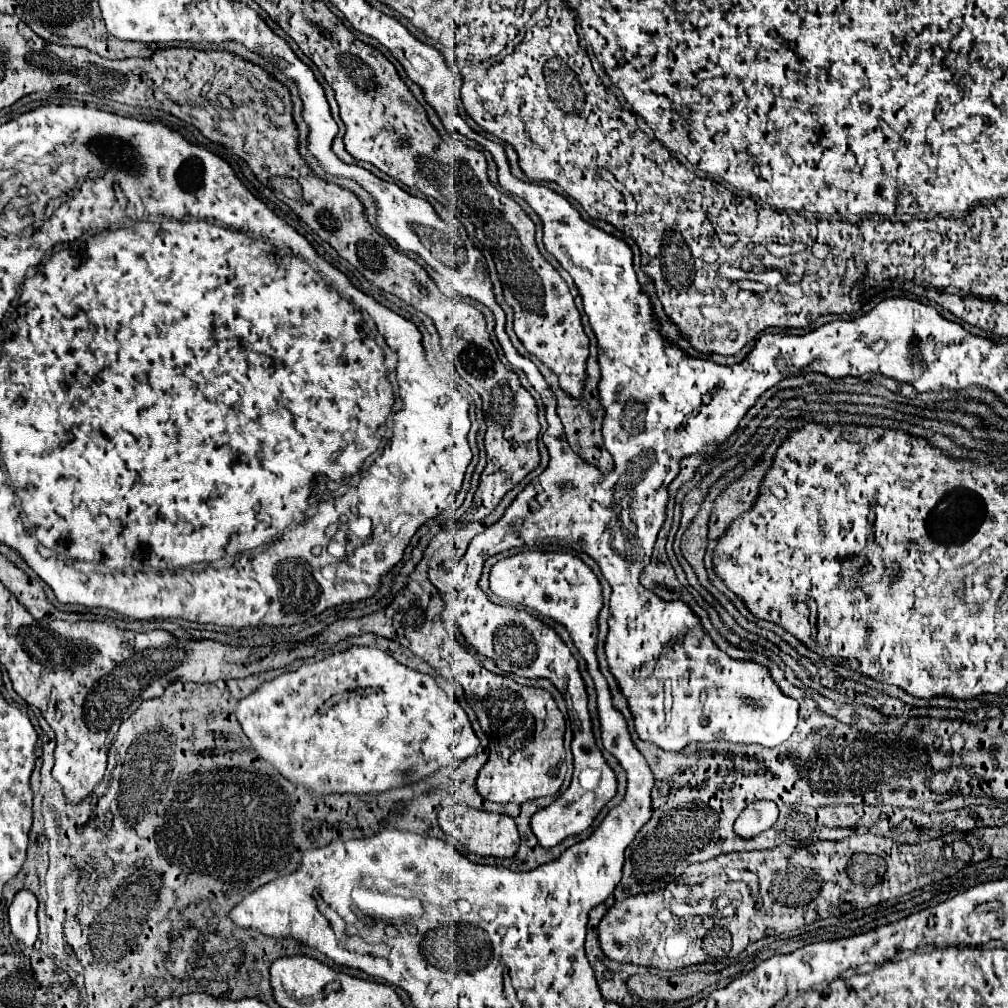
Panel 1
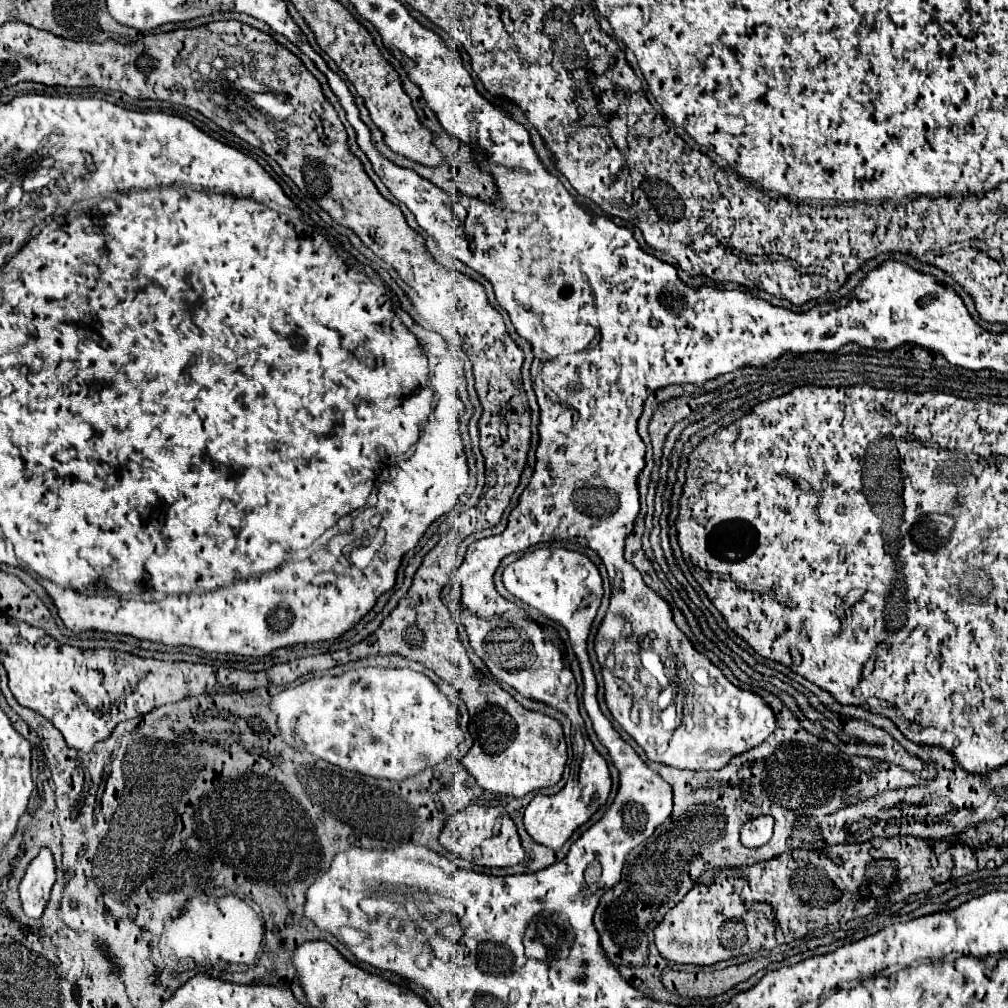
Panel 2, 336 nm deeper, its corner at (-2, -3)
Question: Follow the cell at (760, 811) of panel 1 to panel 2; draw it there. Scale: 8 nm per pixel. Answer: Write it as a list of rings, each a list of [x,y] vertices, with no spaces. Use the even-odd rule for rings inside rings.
[[[760,816],[760,818],[748,820],[742,828],[740,840],[748,848],[760,848],[772,838],[772,828],[774,828],[772,816]]]

